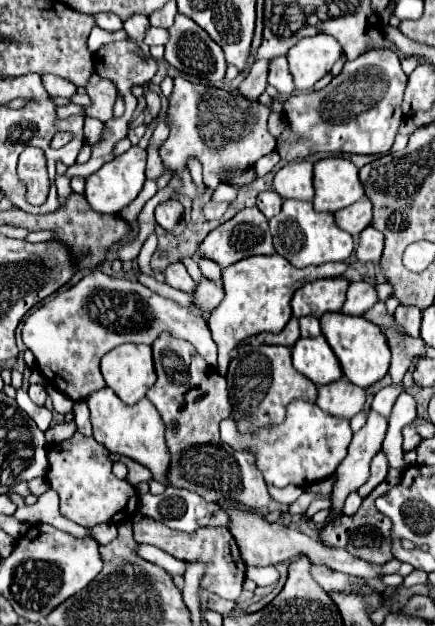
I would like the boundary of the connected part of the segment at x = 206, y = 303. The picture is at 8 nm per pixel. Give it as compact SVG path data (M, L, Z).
M202 277L202 281L196 283L196 291L192 297L194 297L196 311L206 319L210 311L216 309L224 299L224 287L222 283L210 283L210 279Z

